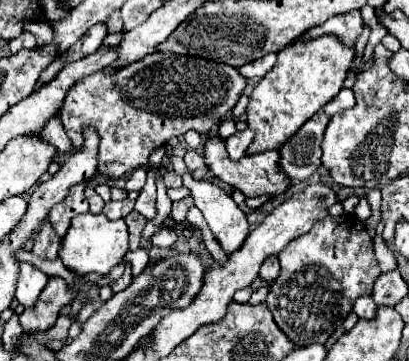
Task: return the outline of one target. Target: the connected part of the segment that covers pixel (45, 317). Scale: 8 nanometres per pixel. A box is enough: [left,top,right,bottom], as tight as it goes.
[19,277,75,333]

